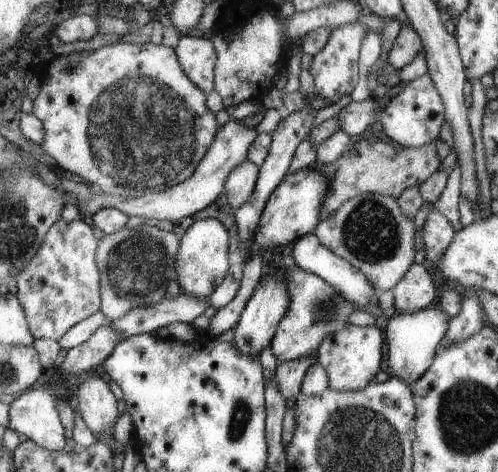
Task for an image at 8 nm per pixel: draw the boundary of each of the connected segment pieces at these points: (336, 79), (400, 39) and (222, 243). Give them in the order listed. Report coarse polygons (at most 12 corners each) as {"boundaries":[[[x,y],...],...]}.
{"boundaries":[[[365,26],[331,30],[308,69],[330,105],[358,81]],[[410,25],[399,34],[388,62],[400,71],[422,50],[422,40]],[[212,217],[181,236],[182,293],[209,299],[230,269],[227,234]]]}

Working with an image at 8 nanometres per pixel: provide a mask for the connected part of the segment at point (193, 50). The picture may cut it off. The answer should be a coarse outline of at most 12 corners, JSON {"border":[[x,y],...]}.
{"border":[[182,35],[175,54],[187,79],[214,90],[214,44]]}

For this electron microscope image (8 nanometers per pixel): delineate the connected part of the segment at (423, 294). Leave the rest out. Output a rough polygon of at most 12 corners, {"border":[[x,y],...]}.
{"border":[[415,264],[391,289],[392,312],[413,313],[435,298],[437,284]]}

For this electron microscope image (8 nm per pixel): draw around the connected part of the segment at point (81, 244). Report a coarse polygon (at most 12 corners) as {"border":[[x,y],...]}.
{"border":[[58,220],[16,278],[33,340],[101,306],[97,240]]}

